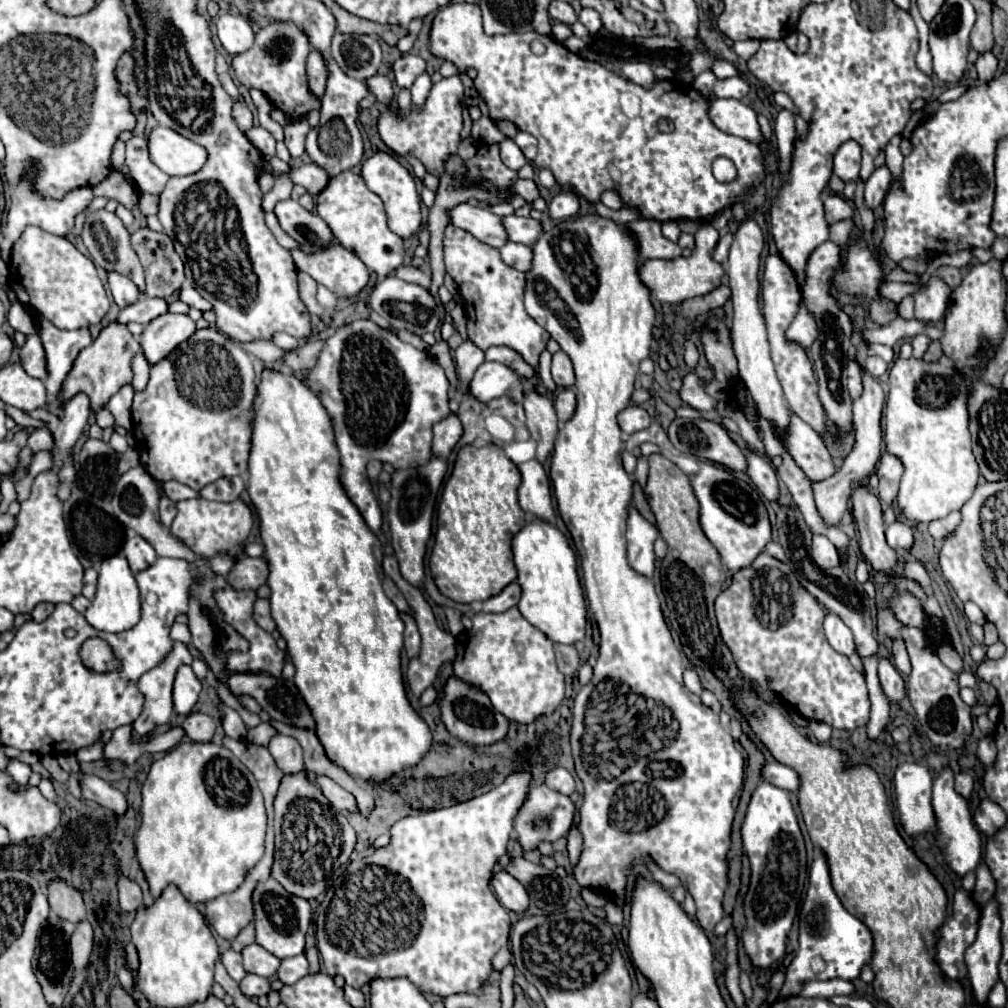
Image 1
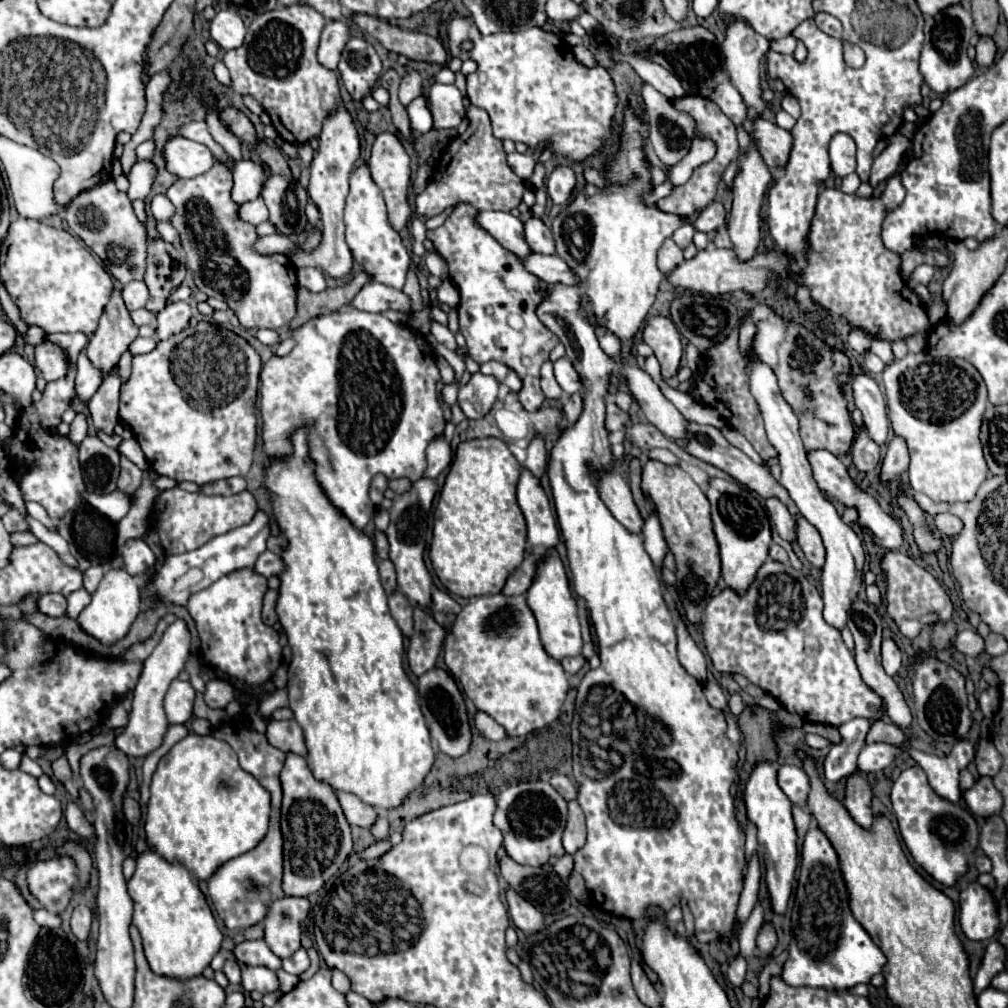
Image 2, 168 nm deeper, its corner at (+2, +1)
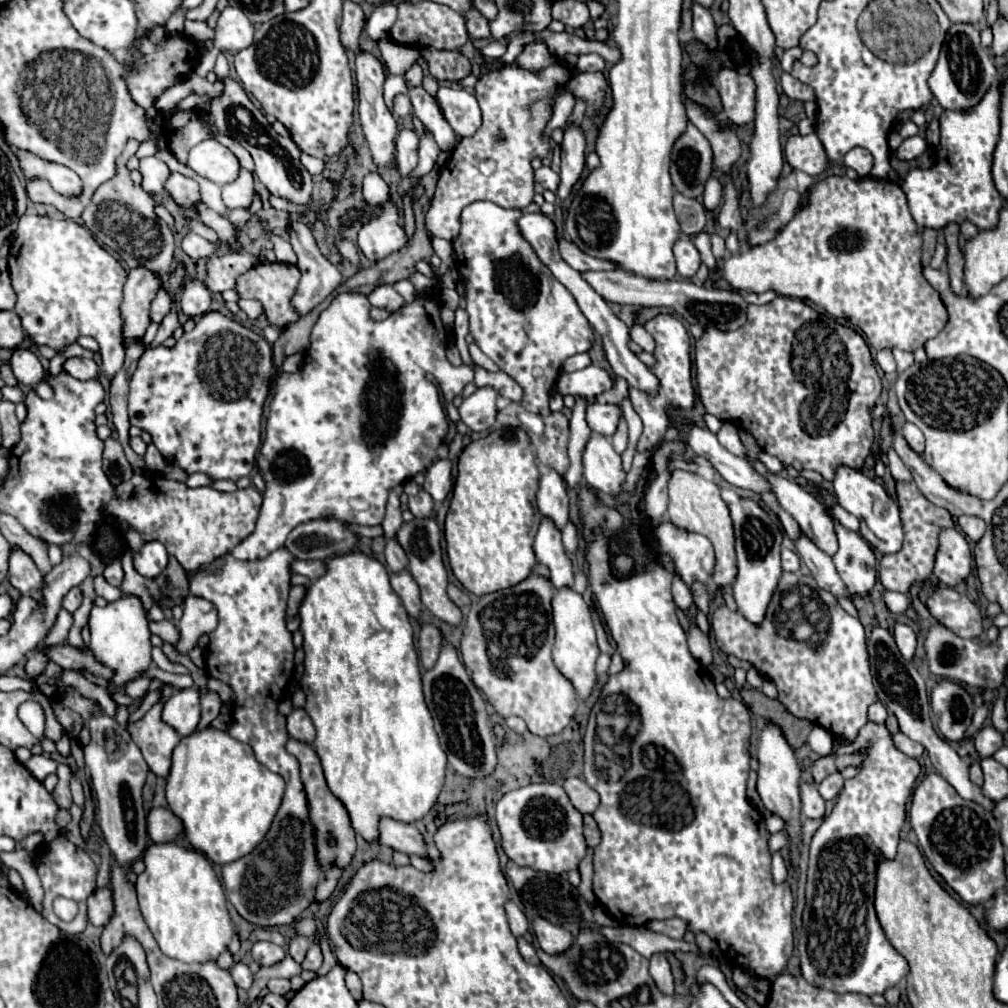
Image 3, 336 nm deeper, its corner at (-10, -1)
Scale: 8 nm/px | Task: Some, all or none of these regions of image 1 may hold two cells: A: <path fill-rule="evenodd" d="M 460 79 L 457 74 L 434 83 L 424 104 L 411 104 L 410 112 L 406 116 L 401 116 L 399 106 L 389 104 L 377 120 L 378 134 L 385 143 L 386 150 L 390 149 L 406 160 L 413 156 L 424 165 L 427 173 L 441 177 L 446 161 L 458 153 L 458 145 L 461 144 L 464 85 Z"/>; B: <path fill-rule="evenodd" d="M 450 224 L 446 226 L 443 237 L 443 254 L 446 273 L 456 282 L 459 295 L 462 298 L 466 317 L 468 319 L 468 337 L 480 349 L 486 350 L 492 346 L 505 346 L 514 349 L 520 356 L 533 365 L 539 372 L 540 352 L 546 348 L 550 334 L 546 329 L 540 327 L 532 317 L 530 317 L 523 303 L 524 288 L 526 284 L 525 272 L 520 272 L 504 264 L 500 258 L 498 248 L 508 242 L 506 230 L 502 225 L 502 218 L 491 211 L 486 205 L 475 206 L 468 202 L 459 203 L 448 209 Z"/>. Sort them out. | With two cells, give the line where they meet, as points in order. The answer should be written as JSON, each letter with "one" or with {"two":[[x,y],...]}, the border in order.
{"A":"one","B":{"two":[[450,224],[467,230],[478,240],[497,248]]}}

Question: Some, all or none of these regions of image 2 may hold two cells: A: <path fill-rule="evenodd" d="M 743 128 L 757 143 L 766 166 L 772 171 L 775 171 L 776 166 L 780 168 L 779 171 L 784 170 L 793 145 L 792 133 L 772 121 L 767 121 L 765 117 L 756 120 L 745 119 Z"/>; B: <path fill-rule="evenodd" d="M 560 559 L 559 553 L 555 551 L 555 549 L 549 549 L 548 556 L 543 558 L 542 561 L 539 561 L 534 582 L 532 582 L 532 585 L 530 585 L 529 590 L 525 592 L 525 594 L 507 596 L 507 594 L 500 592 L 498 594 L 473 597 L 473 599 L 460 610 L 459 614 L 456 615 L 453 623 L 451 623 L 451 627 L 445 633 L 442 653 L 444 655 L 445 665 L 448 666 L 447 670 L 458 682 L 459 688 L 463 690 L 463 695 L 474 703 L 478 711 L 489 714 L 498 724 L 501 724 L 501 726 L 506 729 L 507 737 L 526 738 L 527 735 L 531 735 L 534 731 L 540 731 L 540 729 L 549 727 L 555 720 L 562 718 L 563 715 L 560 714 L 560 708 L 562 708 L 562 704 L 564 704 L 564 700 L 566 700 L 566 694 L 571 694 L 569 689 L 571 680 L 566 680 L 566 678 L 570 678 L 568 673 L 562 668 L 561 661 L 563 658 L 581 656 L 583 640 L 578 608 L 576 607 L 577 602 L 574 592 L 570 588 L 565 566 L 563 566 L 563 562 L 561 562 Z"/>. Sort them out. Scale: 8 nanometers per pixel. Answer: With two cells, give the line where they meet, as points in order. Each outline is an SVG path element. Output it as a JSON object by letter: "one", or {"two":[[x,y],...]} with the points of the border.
{"A":"one","B":{"two":[[525,594],[526,603],[536,620],[539,640],[543,649],[560,662]]}}

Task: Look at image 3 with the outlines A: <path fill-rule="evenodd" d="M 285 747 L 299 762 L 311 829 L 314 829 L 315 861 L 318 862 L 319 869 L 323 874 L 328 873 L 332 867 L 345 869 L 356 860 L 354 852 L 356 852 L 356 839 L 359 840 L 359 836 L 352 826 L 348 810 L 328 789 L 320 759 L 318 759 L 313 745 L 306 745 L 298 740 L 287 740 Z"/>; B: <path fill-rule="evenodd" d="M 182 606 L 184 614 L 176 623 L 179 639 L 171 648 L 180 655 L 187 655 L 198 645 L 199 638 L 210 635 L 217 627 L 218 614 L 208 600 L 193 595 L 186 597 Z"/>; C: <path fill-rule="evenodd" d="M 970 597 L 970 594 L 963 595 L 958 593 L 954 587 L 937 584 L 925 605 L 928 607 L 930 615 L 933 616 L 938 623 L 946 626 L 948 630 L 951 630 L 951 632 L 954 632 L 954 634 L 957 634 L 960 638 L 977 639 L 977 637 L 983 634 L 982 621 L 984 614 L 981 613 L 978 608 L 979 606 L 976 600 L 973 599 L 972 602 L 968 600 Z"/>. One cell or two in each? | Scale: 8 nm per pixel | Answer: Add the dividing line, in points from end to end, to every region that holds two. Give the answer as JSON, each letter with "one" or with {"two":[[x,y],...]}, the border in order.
{"A":"one","B":"one","C":"one"}

